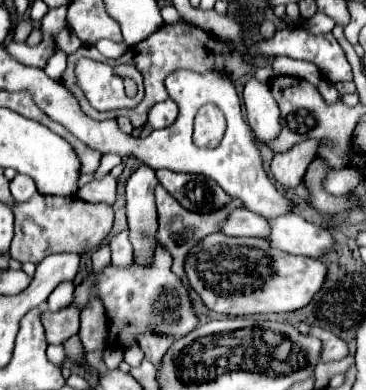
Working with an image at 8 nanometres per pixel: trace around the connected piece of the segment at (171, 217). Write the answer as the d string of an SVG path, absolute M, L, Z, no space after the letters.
M157 185L157 189L155 189L155 203L157 203L157 215L159 215L157 239L171 251L171 255L173 255L173 271L175 271L179 277L185 277L183 263L185 263L187 253L189 253L203 237L221 231L221 225L225 223L225 217L227 217L227 213L229 213L229 209L221 209L221 211L215 211L215 213L207 213L207 215L203 215L203 213L191 213L191 211L183 209L161 185Z

